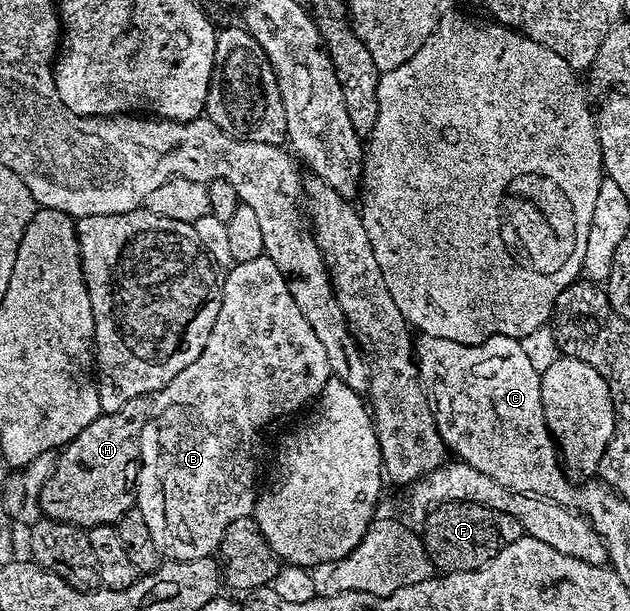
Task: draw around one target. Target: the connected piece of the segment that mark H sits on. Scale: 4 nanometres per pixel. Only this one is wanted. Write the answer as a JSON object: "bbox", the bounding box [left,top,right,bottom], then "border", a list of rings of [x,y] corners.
{"bbox":[39,394,148,526],"border":[[[139,394],[121,404],[104,406],[83,428],[57,445],[55,469],[43,484],[39,494],[39,508],[43,517],[51,520],[68,520],[72,524],[93,526],[96,524],[114,524],[122,515],[131,511],[136,504],[138,486],[138,466],[144,450],[144,418],[148,400]]]}

